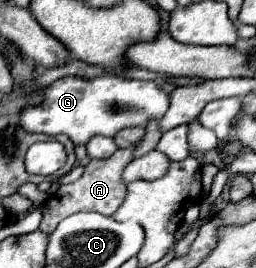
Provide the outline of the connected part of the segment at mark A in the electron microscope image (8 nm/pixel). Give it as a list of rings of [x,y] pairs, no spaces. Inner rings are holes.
[[[160,121],[148,123],[148,127],[144,127],[144,129],[146,129],[146,135],[144,135],[144,139],[142,139],[140,143],[136,143],[134,147],[118,149],[118,151],[116,151],[112,157],[108,157],[108,159],[90,159],[90,163],[88,163],[86,169],[84,169],[84,175],[82,175],[78,181],[74,181],[74,183],[70,183],[70,185],[60,185],[60,189],[56,191],[56,195],[48,197],[48,199],[44,201],[44,205],[42,205],[44,217],[42,217],[42,223],[40,223],[40,231],[52,233],[62,219],[66,219],[68,215],[78,213],[78,211],[96,211],[96,213],[102,213],[102,215],[112,215],[112,213],[120,207],[120,203],[122,203],[122,199],[124,199],[124,193],[126,193],[126,187],[124,187],[124,183],[122,183],[122,177],[120,177],[120,175],[122,175],[122,169],[124,169],[134,157],[144,155],[144,153],[156,149],[158,139],[162,137]]]

